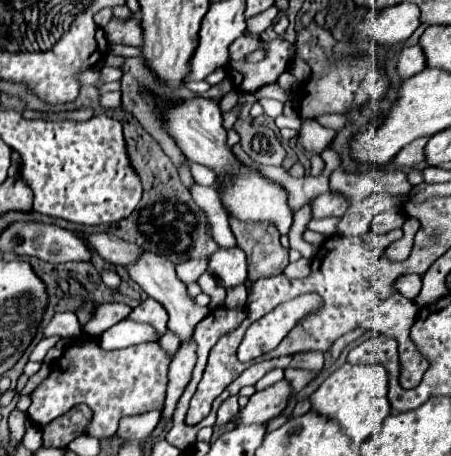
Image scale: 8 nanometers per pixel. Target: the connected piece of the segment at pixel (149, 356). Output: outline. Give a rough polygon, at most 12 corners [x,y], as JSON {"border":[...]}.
{"border":[[72,340],[32,392],[42,426],[76,404],[86,434],[162,408],[170,358],[158,342],[106,352]]}

